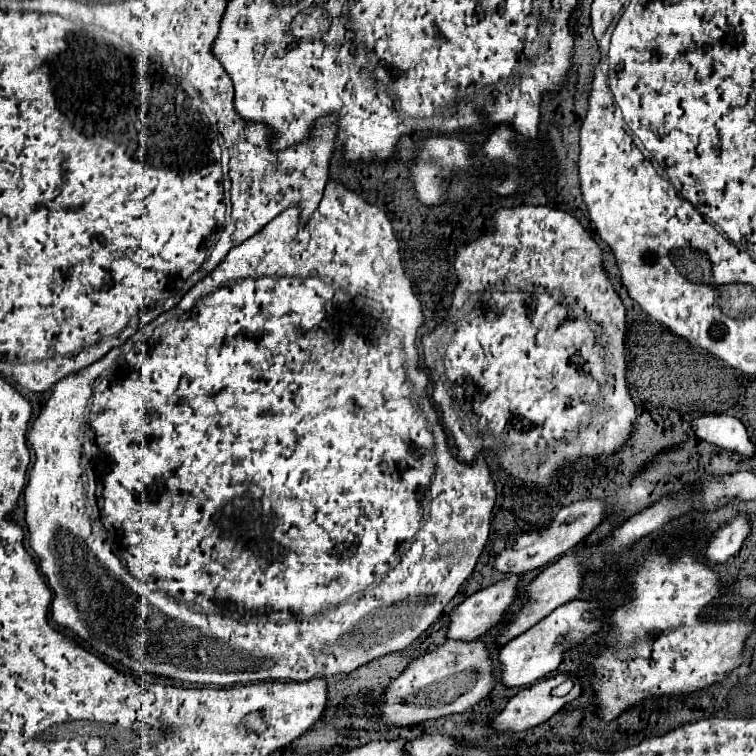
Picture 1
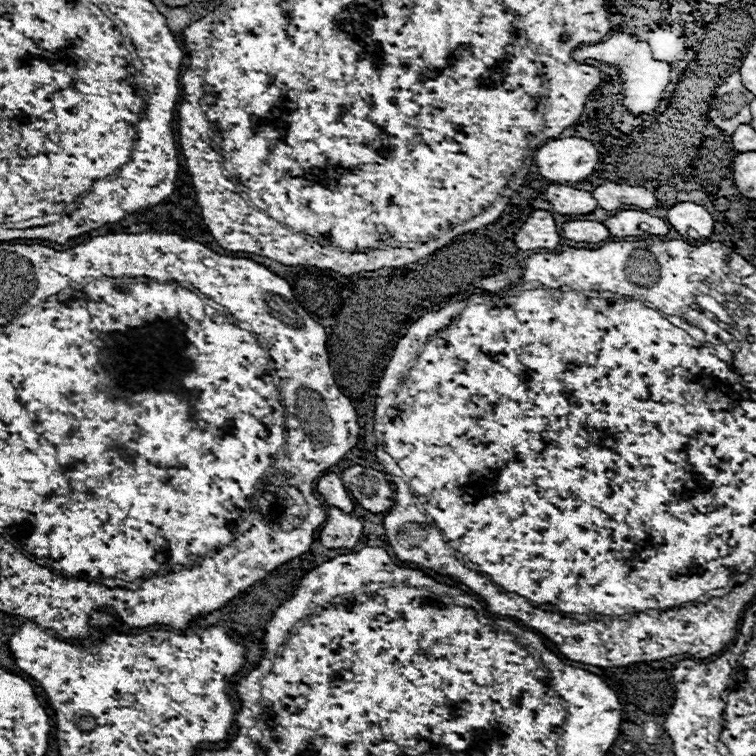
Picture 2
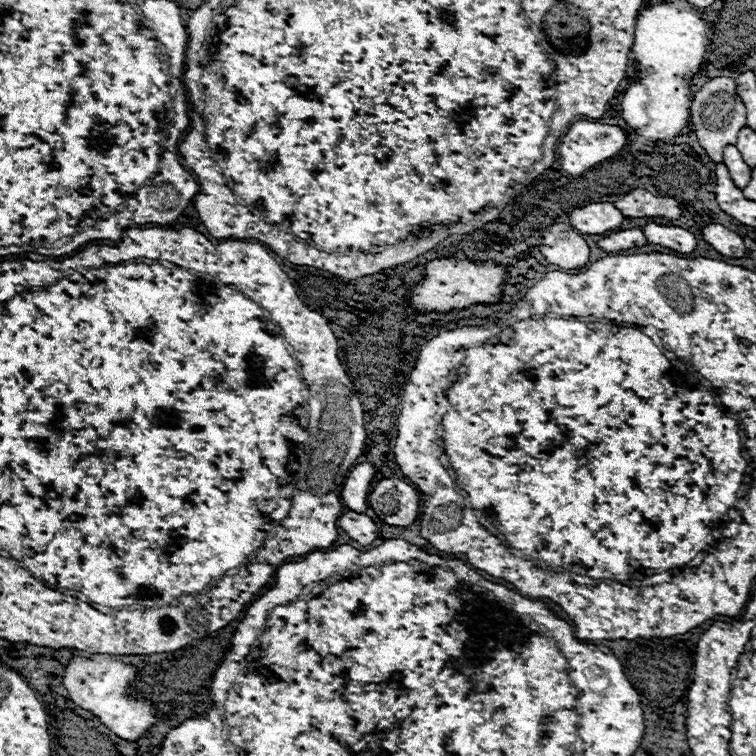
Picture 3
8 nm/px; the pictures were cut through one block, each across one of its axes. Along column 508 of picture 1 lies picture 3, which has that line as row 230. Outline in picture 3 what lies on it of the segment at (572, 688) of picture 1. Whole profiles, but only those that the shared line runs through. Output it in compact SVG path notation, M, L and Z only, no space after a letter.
M706 224L702 226L702 238L720 254L728 256L728 258L742 258L746 254L746 246L742 242L742 238L724 228L722 224Z

